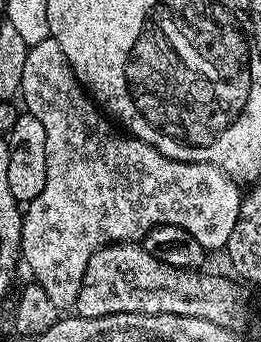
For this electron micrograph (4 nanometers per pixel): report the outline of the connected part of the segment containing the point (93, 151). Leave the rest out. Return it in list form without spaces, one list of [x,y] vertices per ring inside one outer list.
[[[44,38],[39,40],[39,44],[29,48],[27,61],[23,63],[23,80],[21,81],[19,98],[20,101],[25,101],[24,109],[33,114],[35,120],[39,120],[39,124],[43,124],[43,132],[47,132],[47,184],[43,184],[43,192],[39,192],[39,196],[35,196],[35,200],[24,207],[21,219],[21,258],[24,265],[25,262],[29,265],[29,270],[33,273],[30,275],[41,285],[43,292],[47,292],[51,304],[55,304],[59,308],[65,308],[65,306],[76,307],[79,288],[83,284],[83,272],[87,272],[87,260],[91,260],[93,253],[101,249],[102,246],[122,241],[126,237],[125,226],[133,226],[134,235],[132,234],[132,237],[137,240],[144,239],[147,231],[154,230],[156,226],[174,226],[180,230],[191,232],[191,236],[195,236],[195,240],[199,240],[199,244],[203,244],[203,248],[207,252],[213,252],[213,250],[221,252],[226,249],[232,229],[235,228],[235,222],[239,217],[243,197],[238,183],[211,164],[206,162],[180,162],[174,158],[163,156],[153,146],[149,146],[143,140],[134,138],[128,133],[120,132],[121,134],[116,134],[113,131],[115,129],[114,123],[102,113],[97,103],[89,97],[85,87],[77,81],[72,68],[69,67],[67,56],[63,56],[63,48],[59,48],[59,44],[54,38]]]

